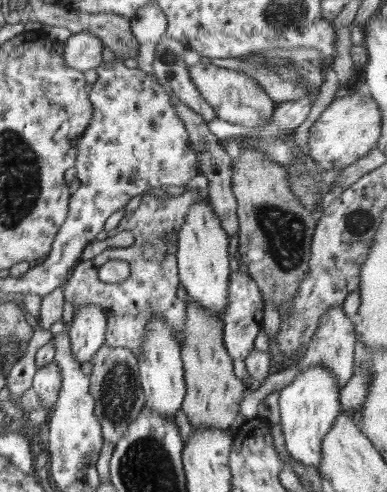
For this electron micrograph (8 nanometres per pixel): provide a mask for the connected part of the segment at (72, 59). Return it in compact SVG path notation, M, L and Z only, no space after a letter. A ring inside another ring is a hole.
M72 33L65 42L63 58L68 68L86 72L100 66L104 44L96 35L89 33Z

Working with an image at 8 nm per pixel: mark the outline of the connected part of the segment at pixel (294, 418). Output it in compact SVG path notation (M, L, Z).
M313 367L303 369L282 391L280 405L280 426L284 433L284 442L291 458L319 468L322 460L321 443L323 437L332 429L336 417L342 412L339 392L335 377L324 368Z

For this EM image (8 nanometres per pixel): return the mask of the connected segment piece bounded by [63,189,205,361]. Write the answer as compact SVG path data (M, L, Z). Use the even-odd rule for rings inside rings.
M198 189L186 190L181 195L162 198L147 193L138 208L124 216L118 226L110 232L112 237L122 230L130 230L134 235L134 244L128 247L109 247L101 254L88 260L80 260L67 283L63 285L65 300L72 304L74 310L88 304L98 306L107 318L105 344L108 346L128 348L138 361L142 344L146 338L146 324L152 314L158 314L172 330L176 342L182 347L186 340L186 303L178 299L179 268L177 267L178 230L186 222L186 214L192 204L204 197ZM109 260L124 260L130 264L130 276L120 284L108 284L98 278L98 268Z

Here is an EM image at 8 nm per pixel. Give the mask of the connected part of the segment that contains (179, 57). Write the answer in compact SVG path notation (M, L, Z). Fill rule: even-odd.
M165 35L155 48L153 75L163 86L170 86L176 96L197 112L206 122L218 117L216 111L198 92L188 74L188 65L184 62L187 47Z

